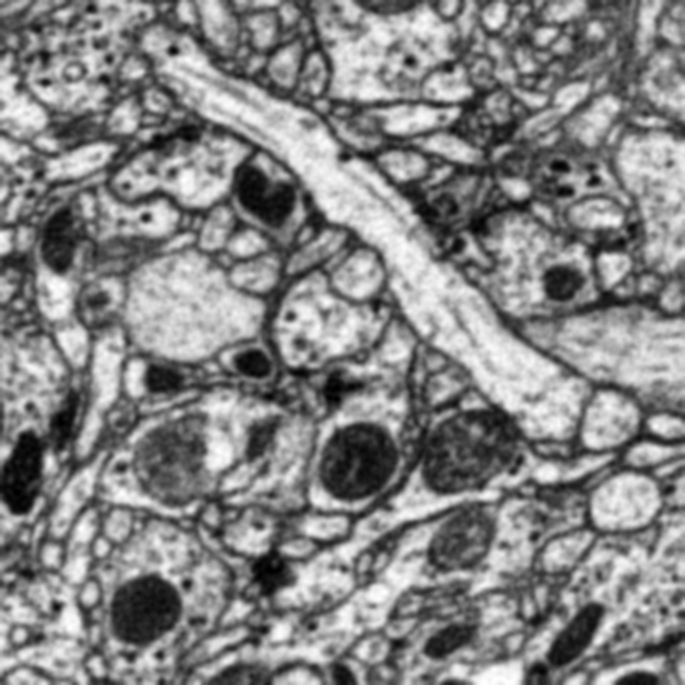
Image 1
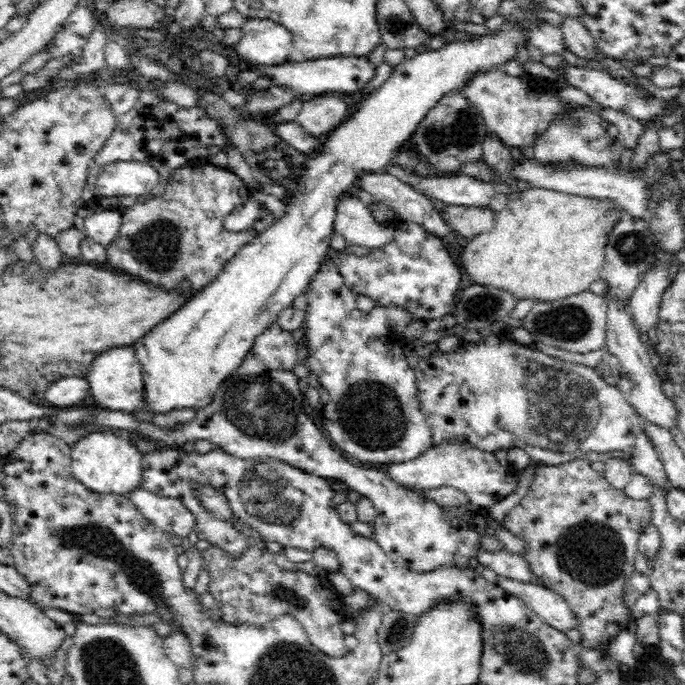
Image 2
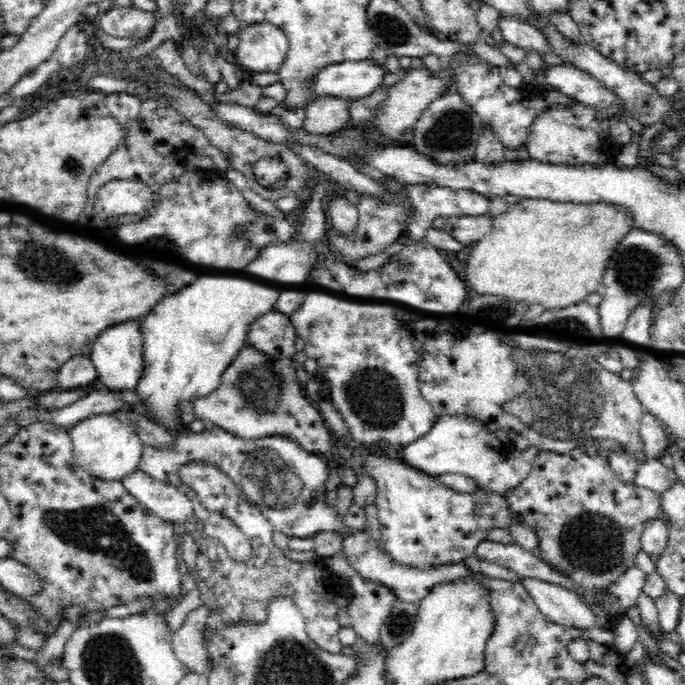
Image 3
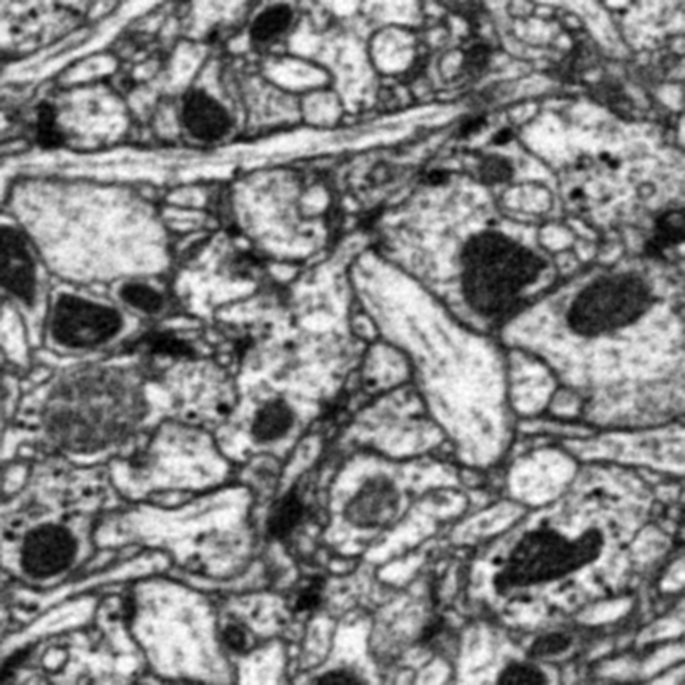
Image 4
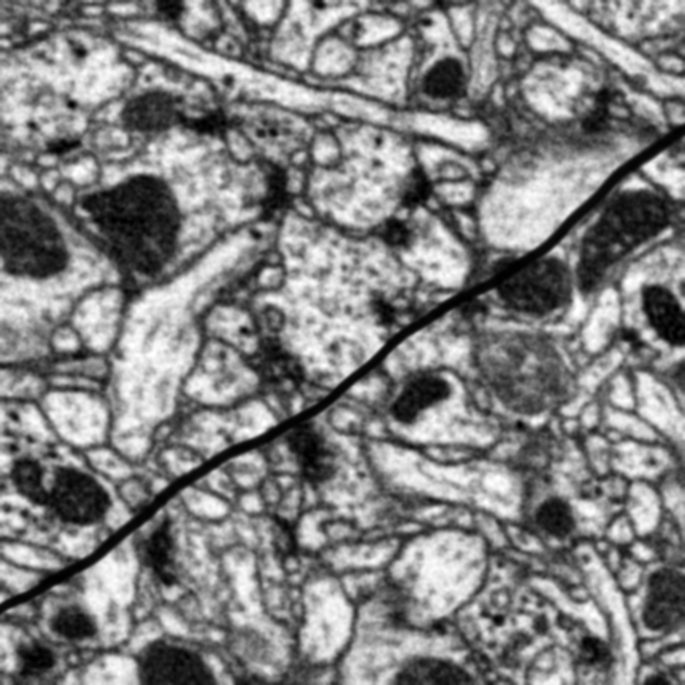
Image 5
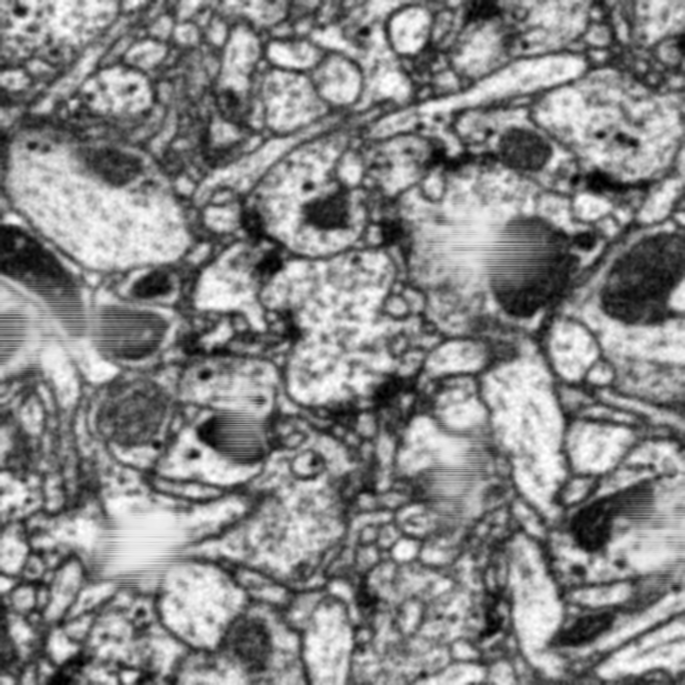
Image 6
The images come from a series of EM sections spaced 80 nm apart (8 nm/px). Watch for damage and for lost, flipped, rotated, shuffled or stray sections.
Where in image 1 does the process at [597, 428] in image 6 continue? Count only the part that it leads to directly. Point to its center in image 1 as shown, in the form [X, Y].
[629, 502]

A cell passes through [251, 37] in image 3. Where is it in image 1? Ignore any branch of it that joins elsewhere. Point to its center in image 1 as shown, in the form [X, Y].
[451, 85]

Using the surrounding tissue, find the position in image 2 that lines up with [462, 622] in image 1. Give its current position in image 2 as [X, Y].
[276, 580]

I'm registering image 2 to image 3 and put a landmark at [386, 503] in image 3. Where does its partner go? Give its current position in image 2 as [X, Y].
[383, 515]

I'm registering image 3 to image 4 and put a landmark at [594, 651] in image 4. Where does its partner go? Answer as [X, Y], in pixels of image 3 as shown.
[38, 622]

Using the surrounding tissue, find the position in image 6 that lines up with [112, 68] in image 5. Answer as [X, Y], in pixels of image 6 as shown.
[562, 108]

